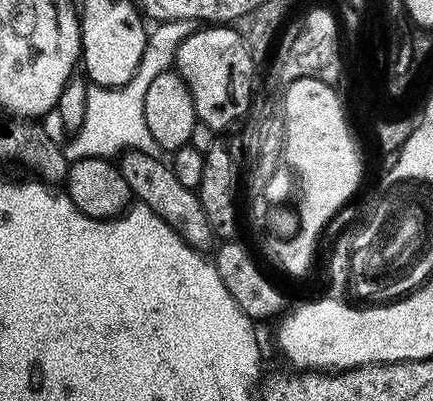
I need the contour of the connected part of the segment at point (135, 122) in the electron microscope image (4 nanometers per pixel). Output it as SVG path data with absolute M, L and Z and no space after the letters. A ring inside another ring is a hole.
M174 20L159 22L147 34L144 54L140 65L129 83L119 89L104 88L102 85L91 84L85 95L84 123L75 134L74 152L80 157L113 158L127 149L142 150L146 155L162 157L164 150L152 136L148 123L144 118L144 97L149 84L156 76L167 72L174 63L179 45L195 32L197 22L192 20ZM115 154L115 155L114 155Z

